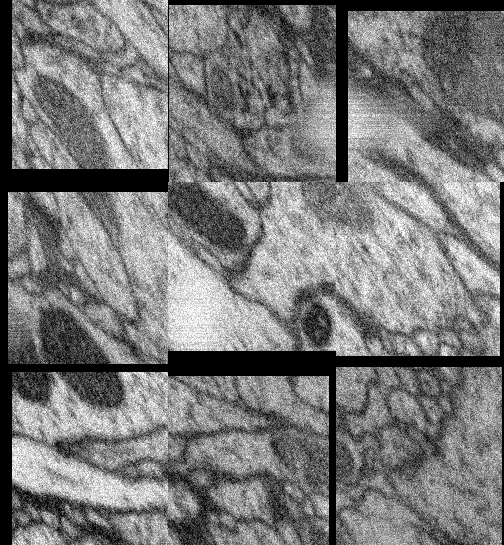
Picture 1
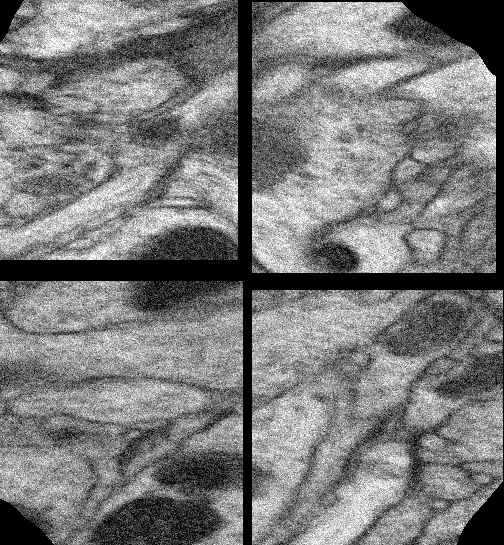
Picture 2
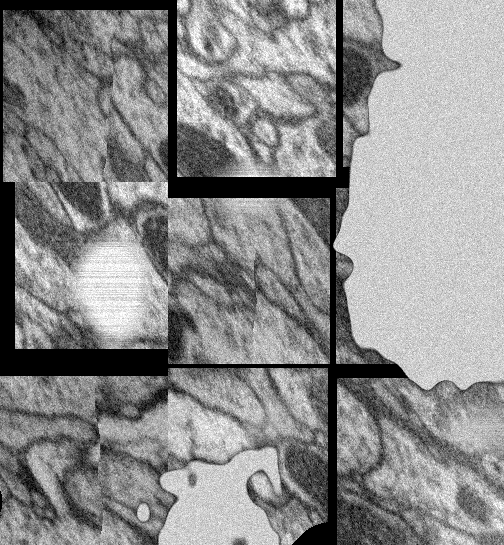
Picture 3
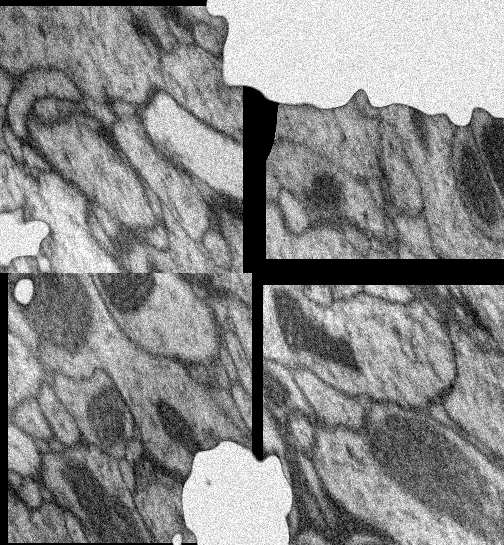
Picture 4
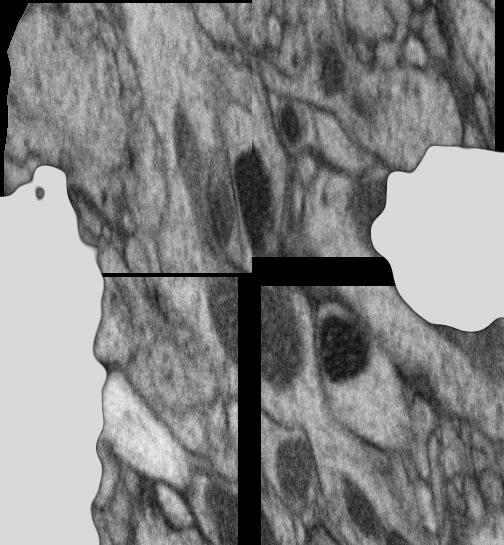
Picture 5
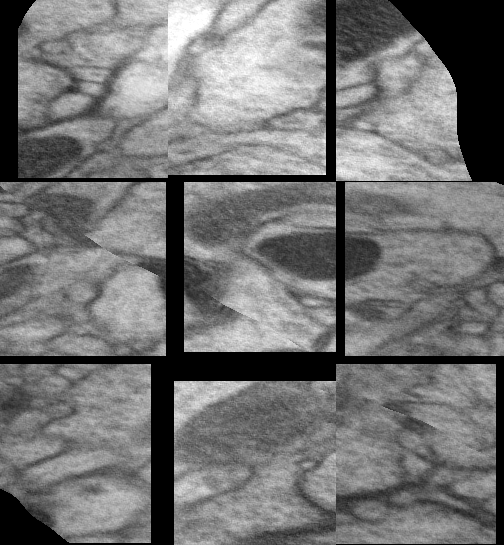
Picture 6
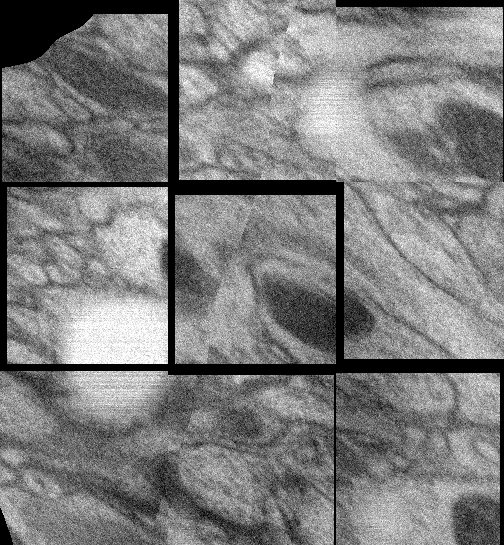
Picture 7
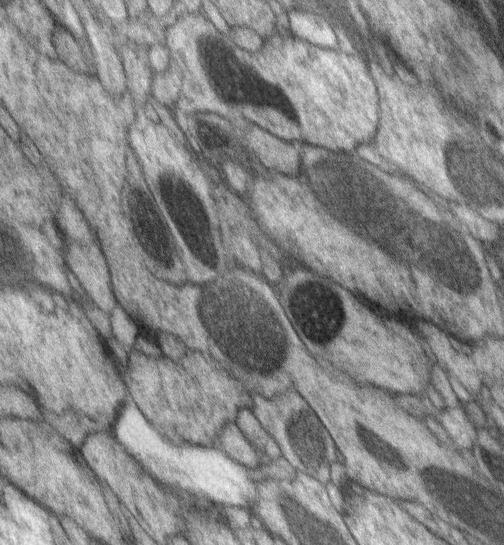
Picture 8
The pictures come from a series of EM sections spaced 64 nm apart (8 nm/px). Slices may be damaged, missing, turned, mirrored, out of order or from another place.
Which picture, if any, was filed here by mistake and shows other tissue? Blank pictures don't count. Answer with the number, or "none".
none

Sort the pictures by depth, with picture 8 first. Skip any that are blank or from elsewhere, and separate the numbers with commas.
8, 4, 5, 3, 6, 7, 2, 1

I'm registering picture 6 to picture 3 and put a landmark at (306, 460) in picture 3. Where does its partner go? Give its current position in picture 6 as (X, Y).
(60, 159)

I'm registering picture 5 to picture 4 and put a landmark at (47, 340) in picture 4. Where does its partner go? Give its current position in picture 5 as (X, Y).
(233, 360)

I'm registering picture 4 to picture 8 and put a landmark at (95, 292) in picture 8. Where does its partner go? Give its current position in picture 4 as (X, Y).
(412, 243)

